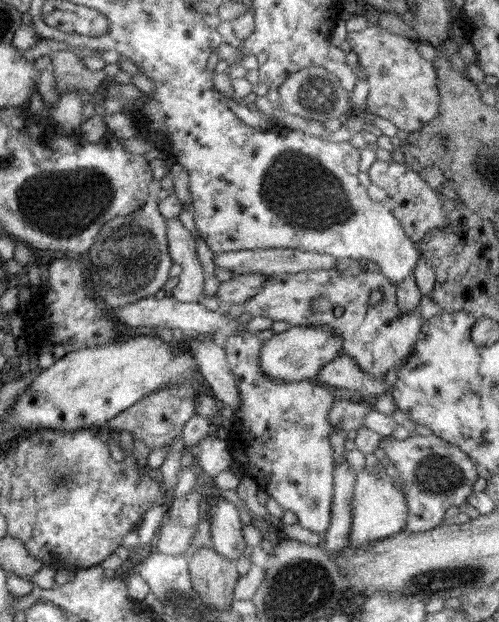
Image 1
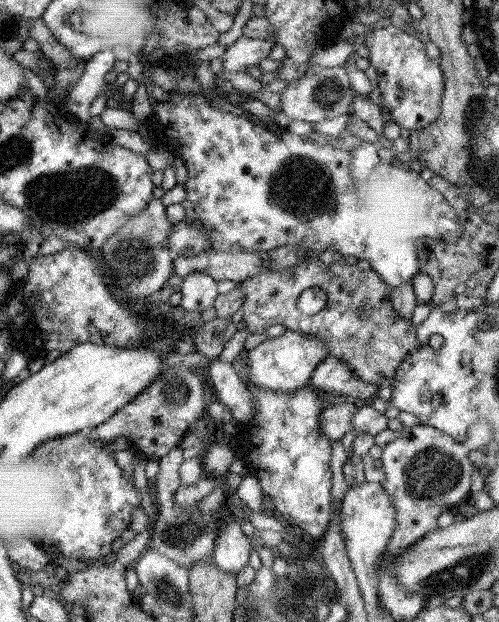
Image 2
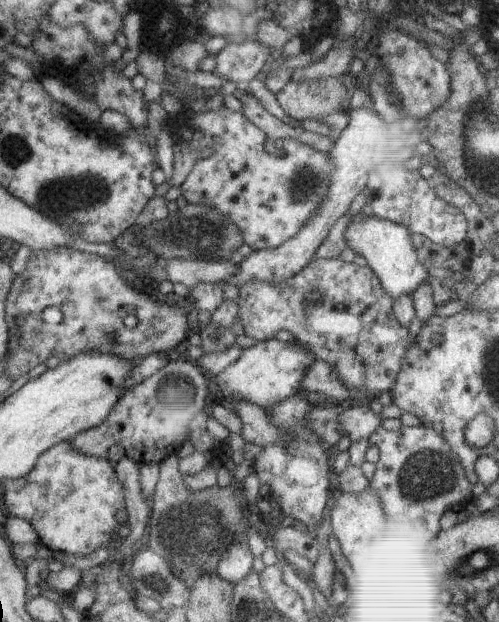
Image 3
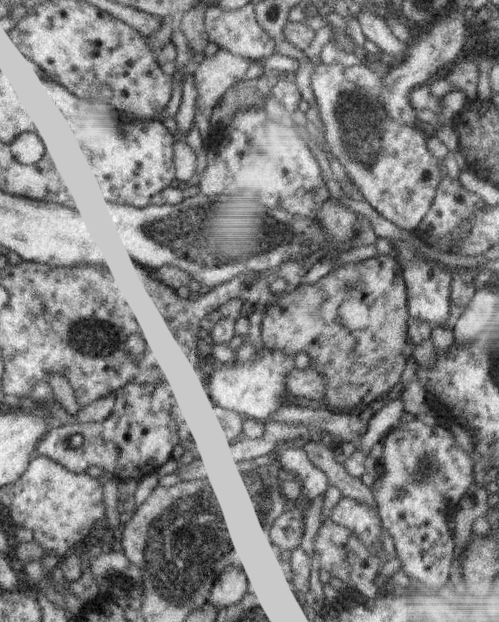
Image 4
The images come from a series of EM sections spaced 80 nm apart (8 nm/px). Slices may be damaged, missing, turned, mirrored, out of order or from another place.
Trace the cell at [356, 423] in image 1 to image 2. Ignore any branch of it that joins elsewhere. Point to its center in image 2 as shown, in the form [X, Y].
[336, 420]

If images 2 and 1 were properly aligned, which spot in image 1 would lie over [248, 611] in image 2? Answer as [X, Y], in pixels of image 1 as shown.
[247, 607]

